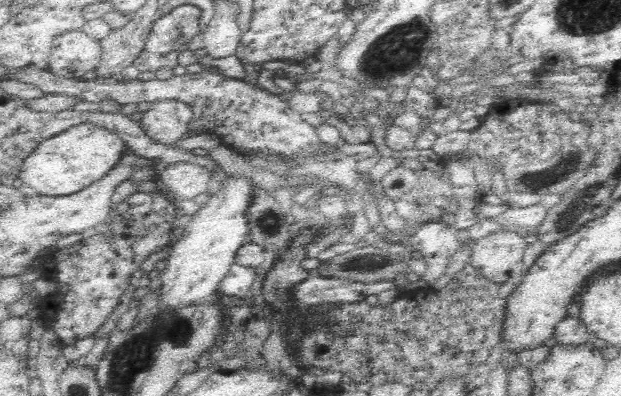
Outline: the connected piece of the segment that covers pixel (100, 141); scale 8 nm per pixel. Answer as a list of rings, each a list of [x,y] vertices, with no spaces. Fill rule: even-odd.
[[[90,122],[72,126],[44,140],[24,160],[18,185],[42,196],[61,197],[79,193],[107,176],[121,162],[126,150],[127,144],[116,131]]]

